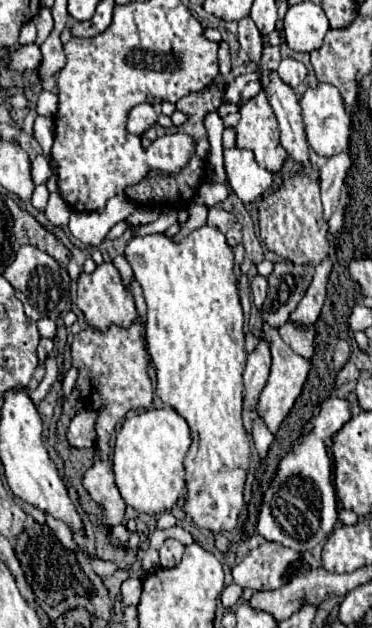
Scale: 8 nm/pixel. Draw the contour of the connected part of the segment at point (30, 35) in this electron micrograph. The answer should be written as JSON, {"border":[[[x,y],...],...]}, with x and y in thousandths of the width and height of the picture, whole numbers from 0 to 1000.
{"border":[[[73,35],[62,45],[56,45],[56,54],[51,54],[51,70],[78,72],[94,67],[99,56],[99,46],[89,35]]]}

